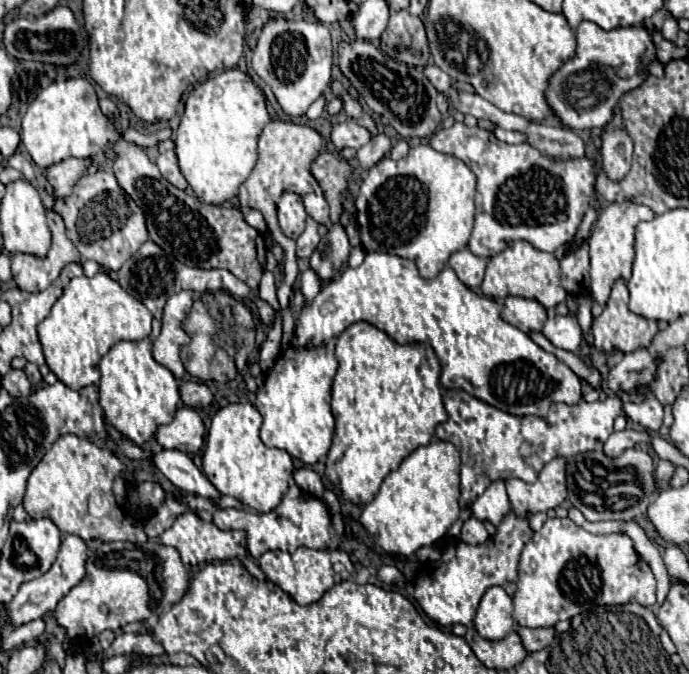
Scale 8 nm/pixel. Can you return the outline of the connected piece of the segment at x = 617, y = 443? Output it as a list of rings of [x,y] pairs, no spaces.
[[[624,429],[624,431],[614,431],[608,441],[604,443],[604,453],[608,457],[618,457],[622,451],[634,447],[636,443],[650,443],[650,435],[646,431],[634,431],[634,429]]]

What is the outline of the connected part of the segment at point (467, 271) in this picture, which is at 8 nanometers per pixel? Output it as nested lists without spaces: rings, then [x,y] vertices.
[[[462,249],[462,251],[456,251],[448,265],[456,271],[458,279],[470,287],[472,291],[478,291],[482,279],[484,279],[484,269],[486,269],[486,263],[488,259],[482,259],[482,257],[476,257],[474,253],[470,253],[468,249]]]

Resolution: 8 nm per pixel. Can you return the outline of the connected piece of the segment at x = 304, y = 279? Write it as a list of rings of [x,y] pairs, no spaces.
[[[306,269],[306,271],[300,275],[300,287],[302,287],[302,293],[304,293],[306,303],[310,303],[310,301],[318,295],[318,291],[320,291],[320,287],[322,287],[322,279],[316,275],[314,269]]]

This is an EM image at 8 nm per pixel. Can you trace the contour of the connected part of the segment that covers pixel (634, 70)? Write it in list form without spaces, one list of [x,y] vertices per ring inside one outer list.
[[[584,21],[576,29],[576,37],[576,55],[552,75],[546,99],[566,127],[580,131],[592,127],[602,129],[612,121],[622,95],[648,79],[648,65],[656,59],[656,43],[644,25],[604,31],[598,25]]]

